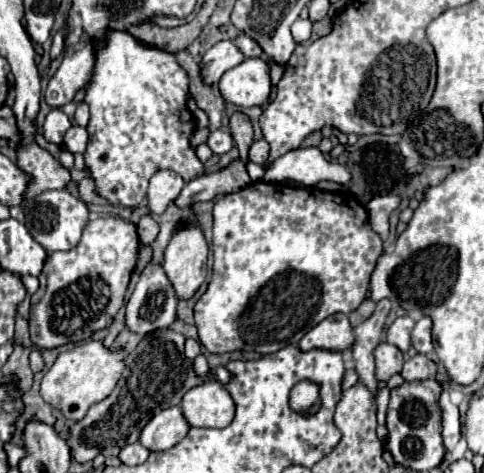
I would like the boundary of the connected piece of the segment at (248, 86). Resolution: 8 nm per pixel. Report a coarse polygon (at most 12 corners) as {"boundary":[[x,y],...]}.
{"boundary":[[244,59],[218,91],[226,103],[254,107],[270,95],[270,67]]}

